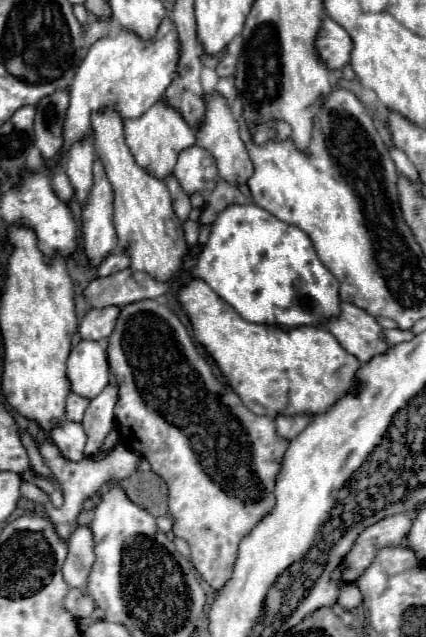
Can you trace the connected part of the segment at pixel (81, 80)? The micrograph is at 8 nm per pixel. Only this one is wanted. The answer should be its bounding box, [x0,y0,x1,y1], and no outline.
[30,19,178,175]

